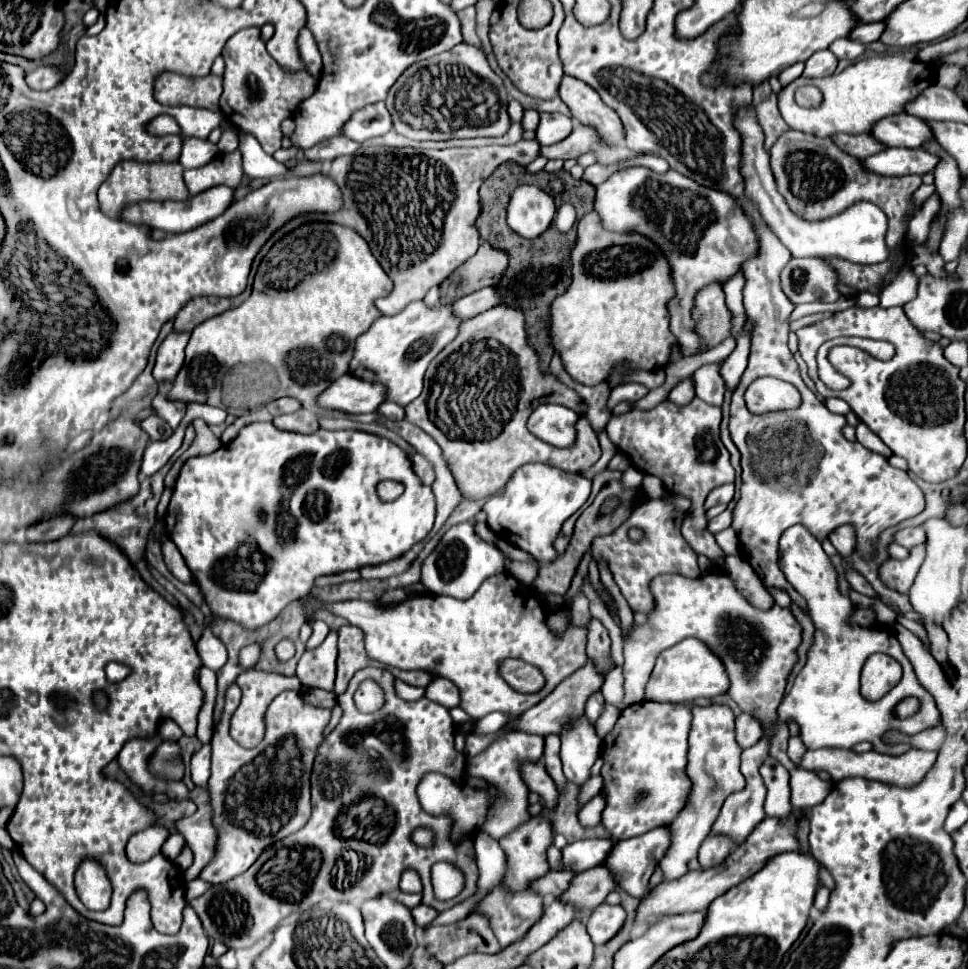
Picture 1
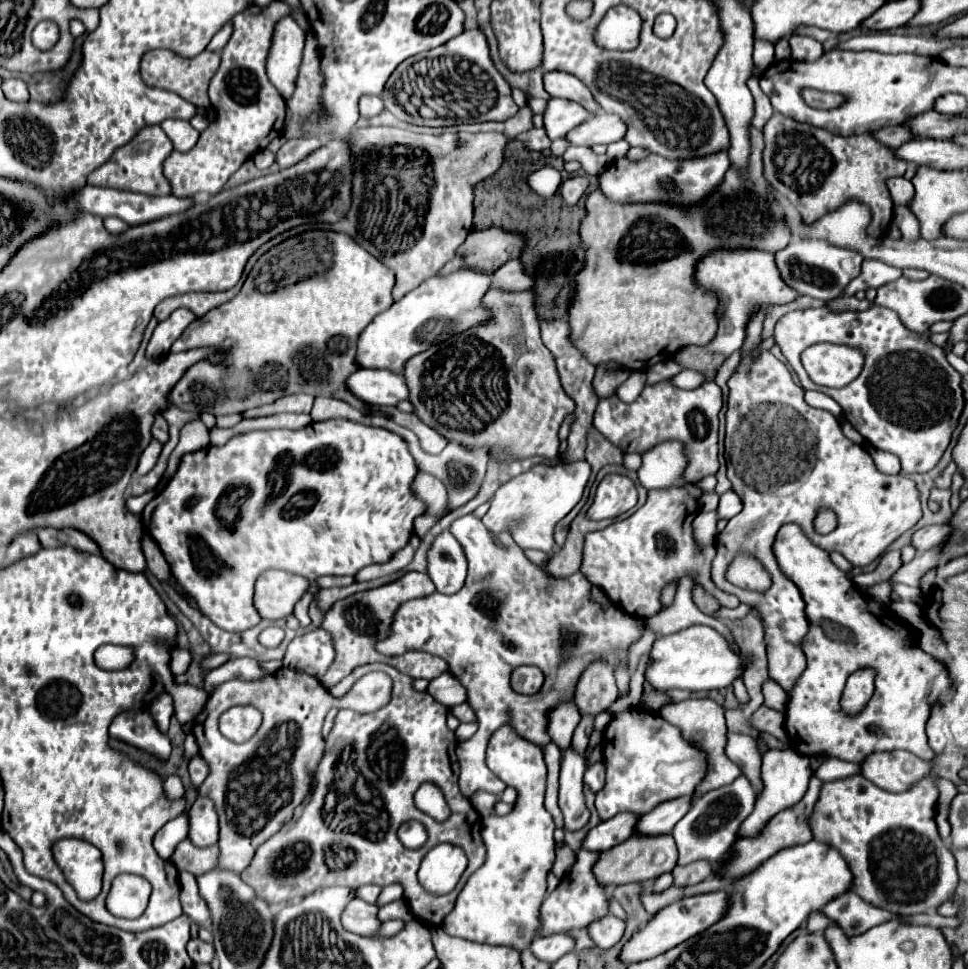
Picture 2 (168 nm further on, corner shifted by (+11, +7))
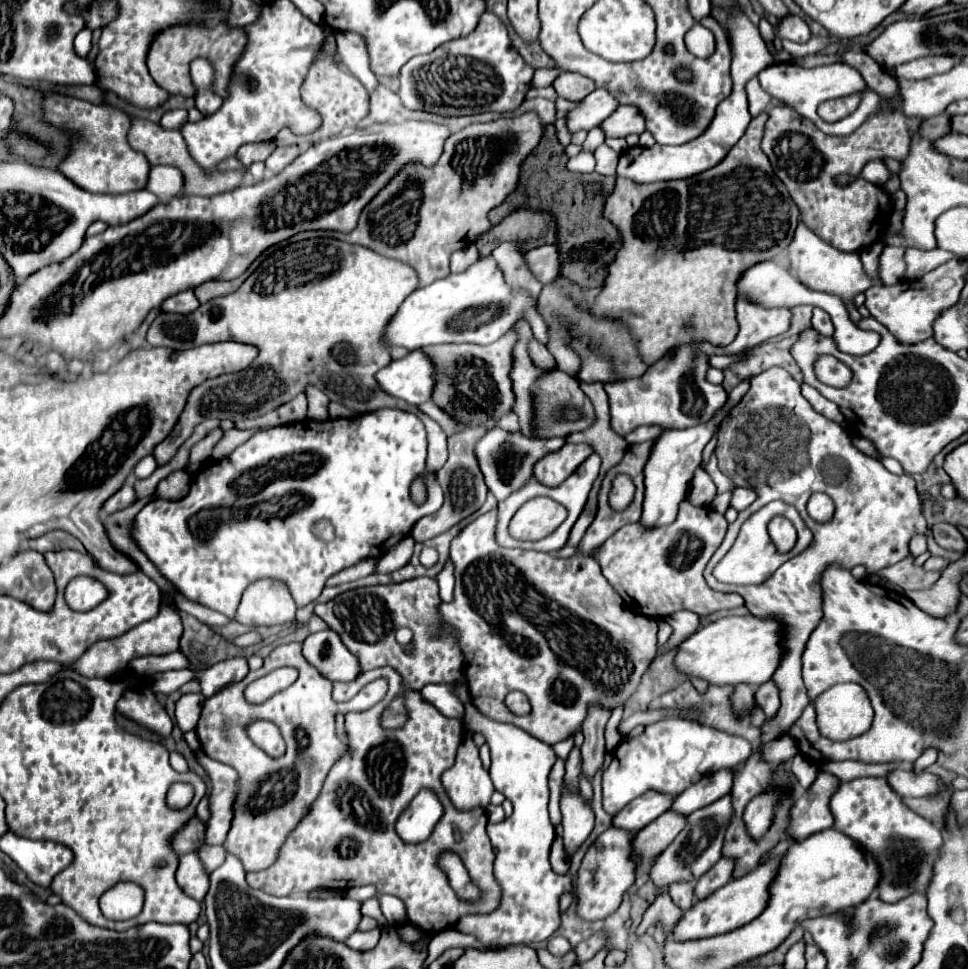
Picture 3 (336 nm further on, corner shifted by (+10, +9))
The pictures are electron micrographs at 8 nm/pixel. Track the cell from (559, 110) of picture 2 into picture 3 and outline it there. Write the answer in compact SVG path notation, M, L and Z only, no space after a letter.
M598 87L586 99L580 101L580 107L572 109L568 115L568 129L576 133L578 129L592 129L598 127L604 119L608 119L618 107L616 97L608 91Z

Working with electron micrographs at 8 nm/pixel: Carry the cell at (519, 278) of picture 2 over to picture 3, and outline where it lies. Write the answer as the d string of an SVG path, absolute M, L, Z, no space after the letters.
M544 245L544 247L528 251L526 261L530 265L530 271L542 283L548 283L560 275L560 271L558 271L558 247L556 245Z

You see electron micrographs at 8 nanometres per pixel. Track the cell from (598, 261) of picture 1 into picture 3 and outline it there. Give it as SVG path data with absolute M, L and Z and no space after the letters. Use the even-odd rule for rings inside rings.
M766 111L754 117L726 159L710 171L702 171L692 179L646 185L634 183L632 179L618 179L614 191L606 197L604 213L620 229L624 243L618 257L608 267L606 285L596 297L592 311L602 317L626 321L636 337L638 351L648 365L656 363L672 347L686 343L692 337L706 339L716 347L732 343L738 335L734 299L742 273L756 263L776 259L794 237L798 207L760 149L766 121ZM688 323L692 323L694 329L688 329Z

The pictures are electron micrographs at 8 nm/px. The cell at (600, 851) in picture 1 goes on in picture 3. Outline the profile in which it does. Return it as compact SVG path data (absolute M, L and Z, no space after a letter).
M648 791L646 795L628 803L614 817L614 827L622 827L636 833L648 823L652 823L656 817L660 817L666 809L670 809L672 801L674 801L672 795L658 795L658 791Z

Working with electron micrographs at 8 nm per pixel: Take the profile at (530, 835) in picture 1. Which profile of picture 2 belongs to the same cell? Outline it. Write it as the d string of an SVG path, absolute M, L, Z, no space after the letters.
M507 725L491 735L487 765L501 781L515 787L519 797L509 815L483 819L481 837L487 847L487 859L469 877L453 911L445 917L443 927L445 933L455 937L509 945L523 951L539 935L539 907L547 891L547 871L555 861L555 825L543 805L547 767L541 747L517 737Z

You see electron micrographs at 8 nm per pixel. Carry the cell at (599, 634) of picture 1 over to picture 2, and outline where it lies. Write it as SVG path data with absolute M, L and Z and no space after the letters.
M593 661L581 675L581 681L575 689L575 703L581 713L599 715L609 709L609 705L617 699L617 685L613 677L613 667L605 665L605 661Z

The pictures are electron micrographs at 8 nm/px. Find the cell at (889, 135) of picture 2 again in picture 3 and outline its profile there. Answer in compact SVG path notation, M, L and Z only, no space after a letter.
M942 113L942 115L934 115L934 117L930 117L930 119L922 121L918 135L926 137L926 139L930 139L930 141L940 139L940 137L944 137L944 135L948 135L948 133L952 131L952 129L950 129L950 119L952 119L952 117L950 117L948 113Z

